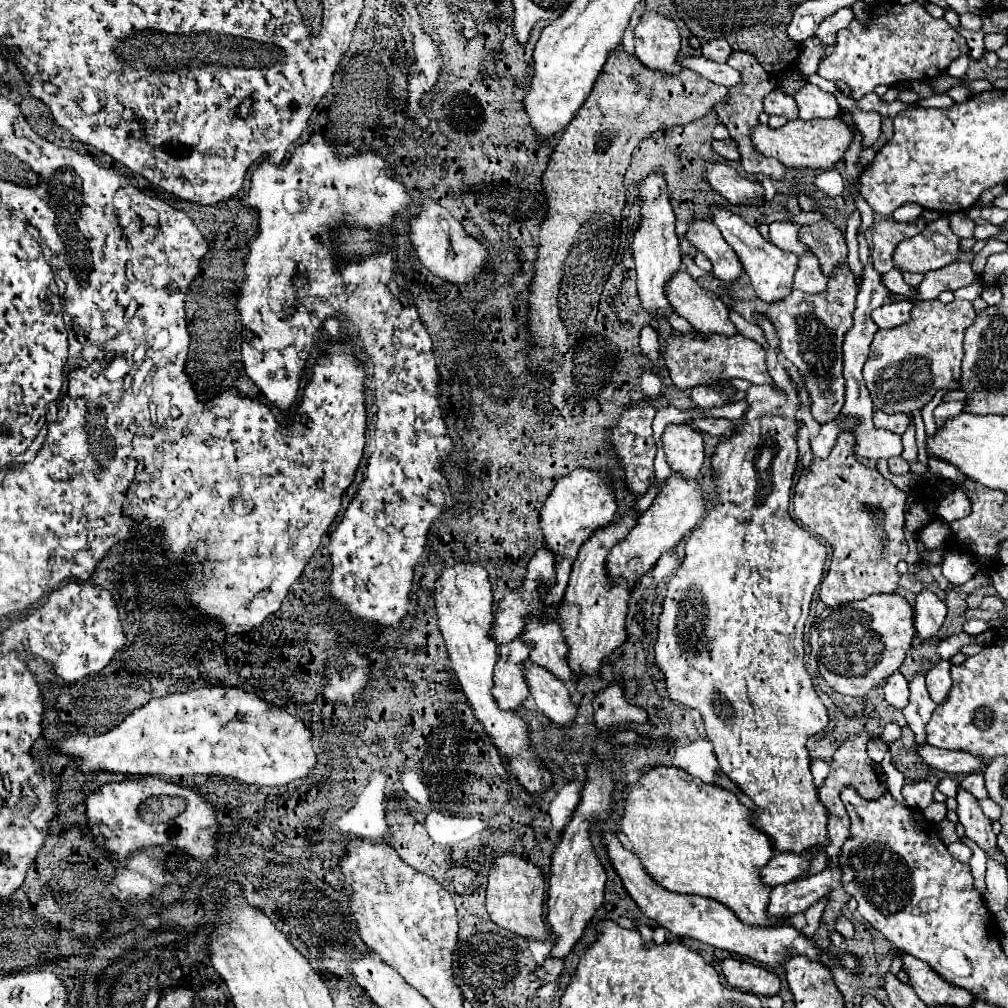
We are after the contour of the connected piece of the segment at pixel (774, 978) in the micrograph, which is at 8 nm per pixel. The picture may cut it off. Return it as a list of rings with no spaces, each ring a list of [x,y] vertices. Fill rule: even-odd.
[[[724,958],[720,968],[728,986],[732,988],[752,992],[756,996],[774,996],[780,992],[780,978],[768,968],[738,958]]]

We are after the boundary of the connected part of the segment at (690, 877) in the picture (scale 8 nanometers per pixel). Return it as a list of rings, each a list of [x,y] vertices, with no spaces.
[[[676,766],[650,768],[636,784],[630,784],[626,792],[626,808],[620,818],[620,830],[628,836],[634,854],[640,858],[644,870],[656,884],[676,894],[698,894],[718,900],[732,908],[732,912],[736,912],[736,916],[750,926],[776,926],[782,922],[782,918],[768,920],[768,916],[764,916],[770,888],[764,888],[758,878],[764,862],[774,856],[774,848],[768,836],[760,834],[760,830],[750,824],[752,812],[738,802],[736,794],[716,784],[702,784],[700,778],[692,778]]]

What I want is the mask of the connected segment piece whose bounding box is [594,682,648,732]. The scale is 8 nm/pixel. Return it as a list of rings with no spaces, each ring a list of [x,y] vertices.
[[[616,682],[616,684],[606,686],[594,698],[594,718],[596,718],[598,730],[604,732],[614,724],[628,724],[628,722],[642,724],[648,720],[648,714],[646,714],[646,710],[626,702],[622,684]]]

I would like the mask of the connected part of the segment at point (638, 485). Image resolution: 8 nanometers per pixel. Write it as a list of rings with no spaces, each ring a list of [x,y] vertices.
[[[644,402],[642,406],[630,406],[622,416],[620,420],[610,428],[610,436],[612,438],[612,446],[616,450],[616,456],[618,460],[622,462],[622,468],[624,468],[624,482],[626,482],[626,488],[630,494],[634,496],[644,496],[648,492],[648,486],[654,482],[658,492],[660,488],[666,486],[666,480],[662,482],[656,482],[656,476],[654,476],[654,458],[656,458],[656,440],[652,436],[652,420],[654,420],[654,414],[656,414],[656,408],[652,402]]]

